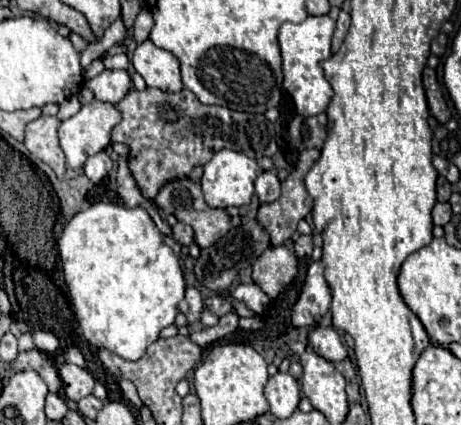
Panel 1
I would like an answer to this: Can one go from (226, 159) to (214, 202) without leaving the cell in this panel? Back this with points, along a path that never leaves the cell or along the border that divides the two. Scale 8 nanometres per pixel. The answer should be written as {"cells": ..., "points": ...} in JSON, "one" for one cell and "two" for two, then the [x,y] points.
{"cells":"one","points":[[232,165]]}

